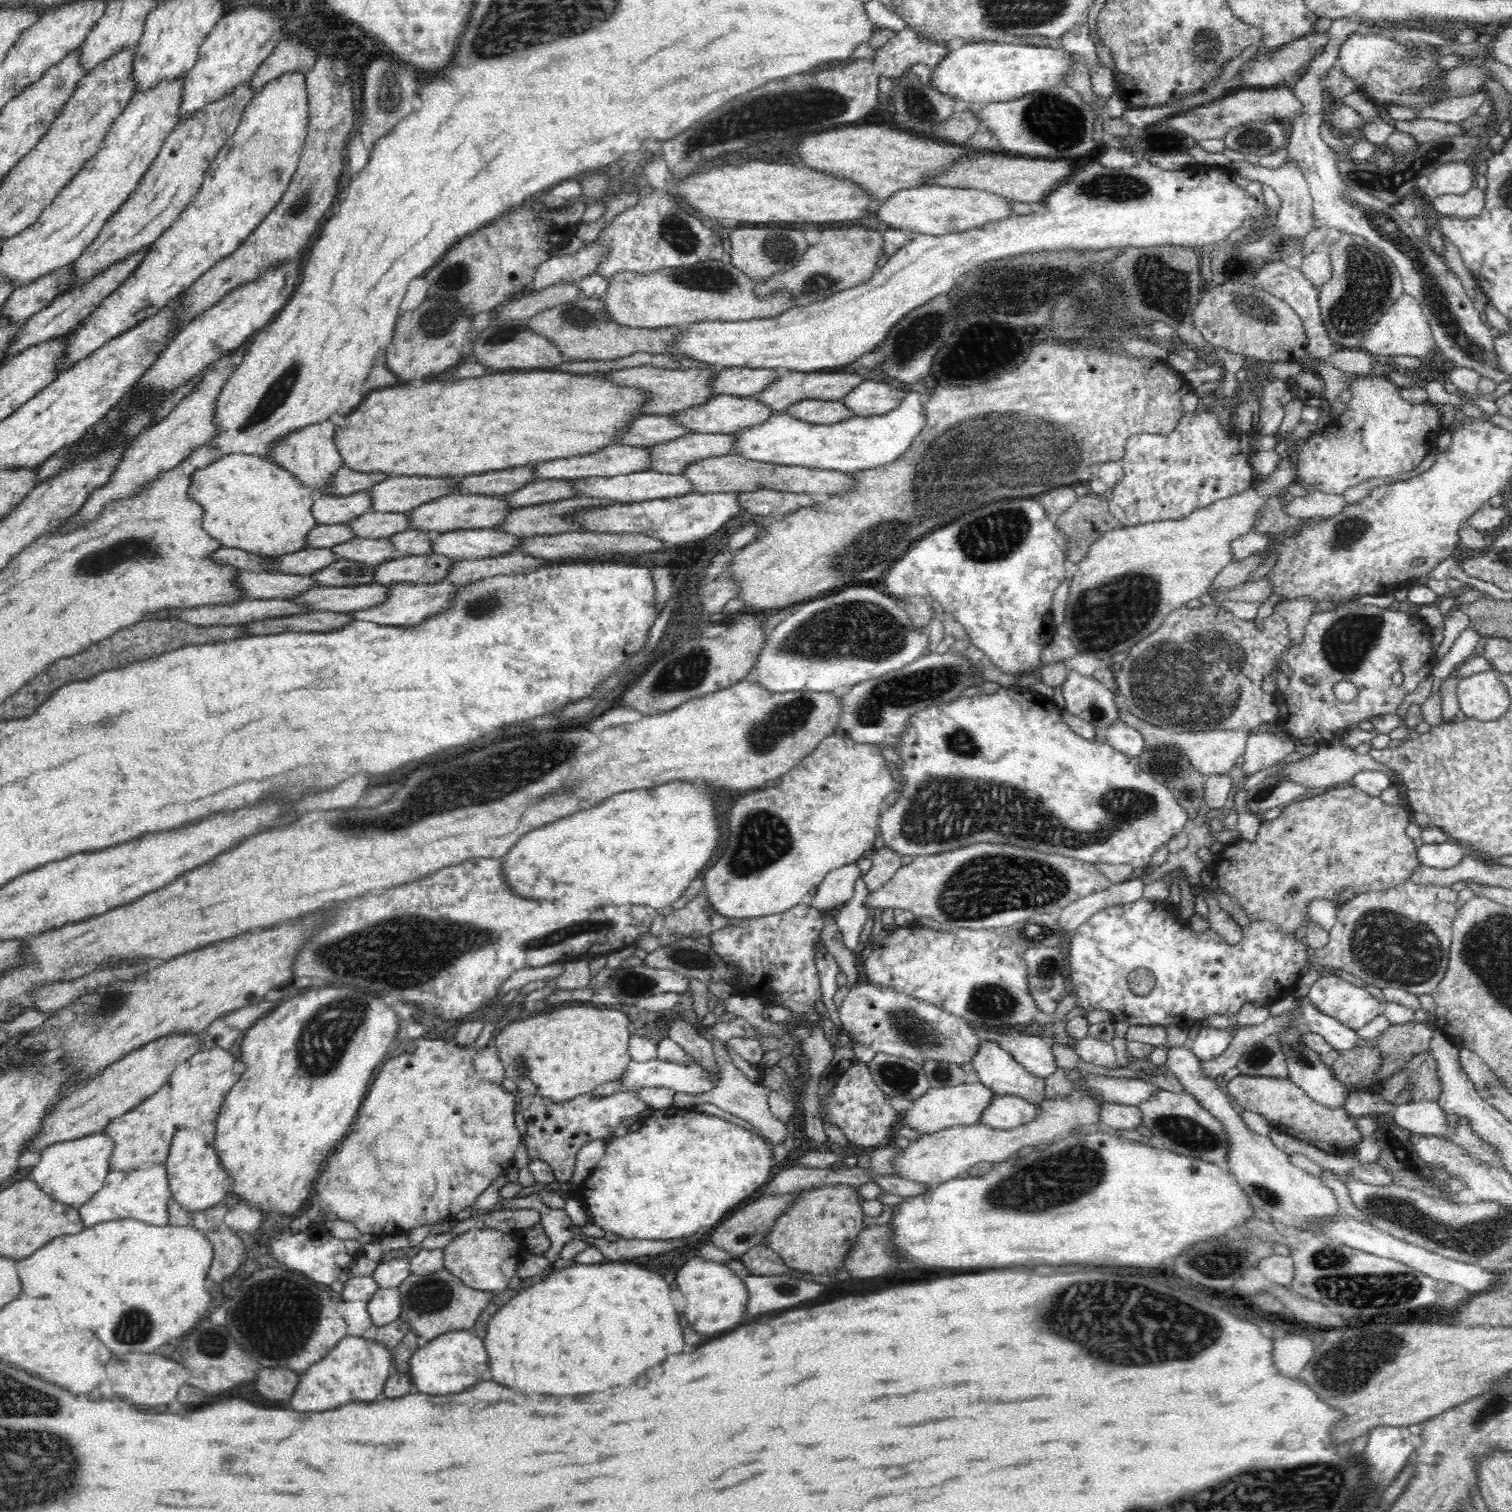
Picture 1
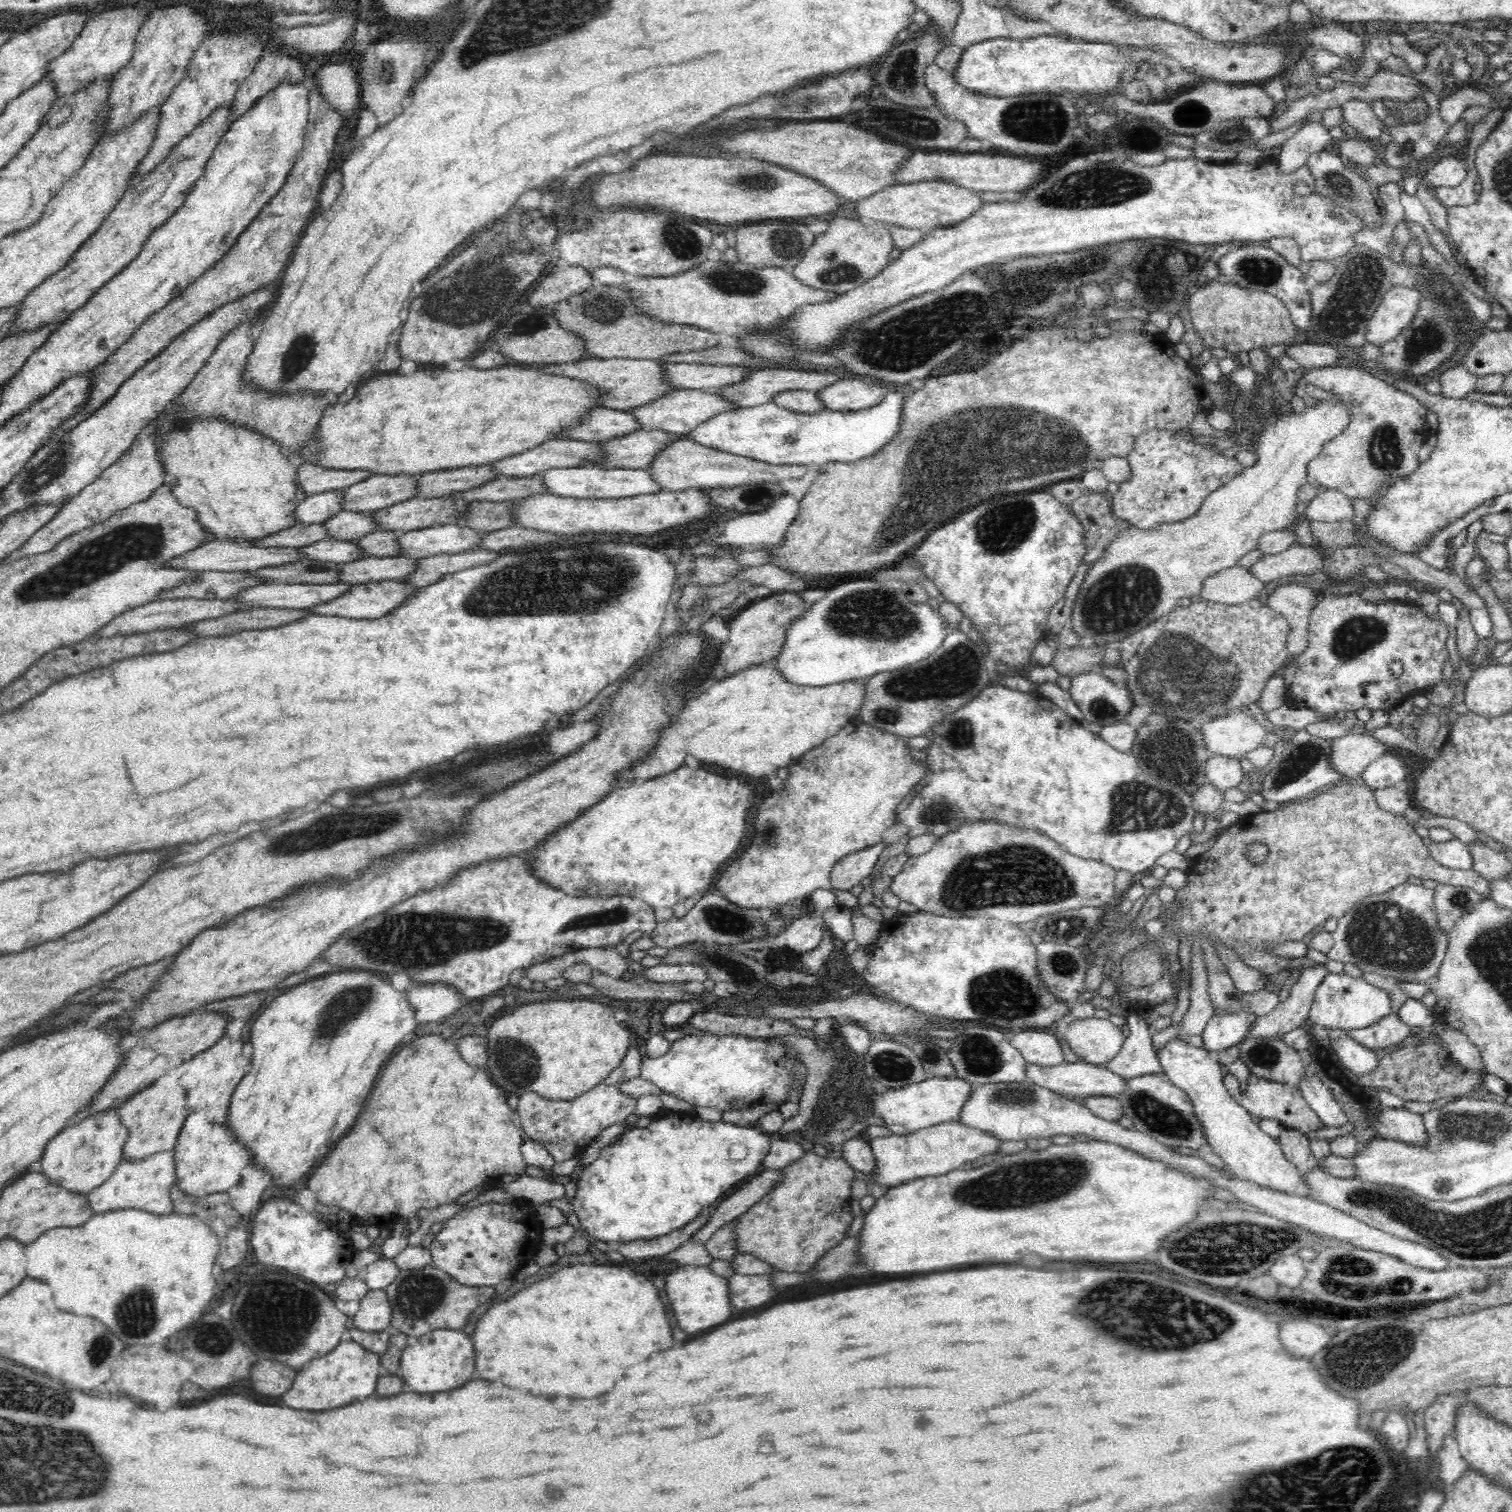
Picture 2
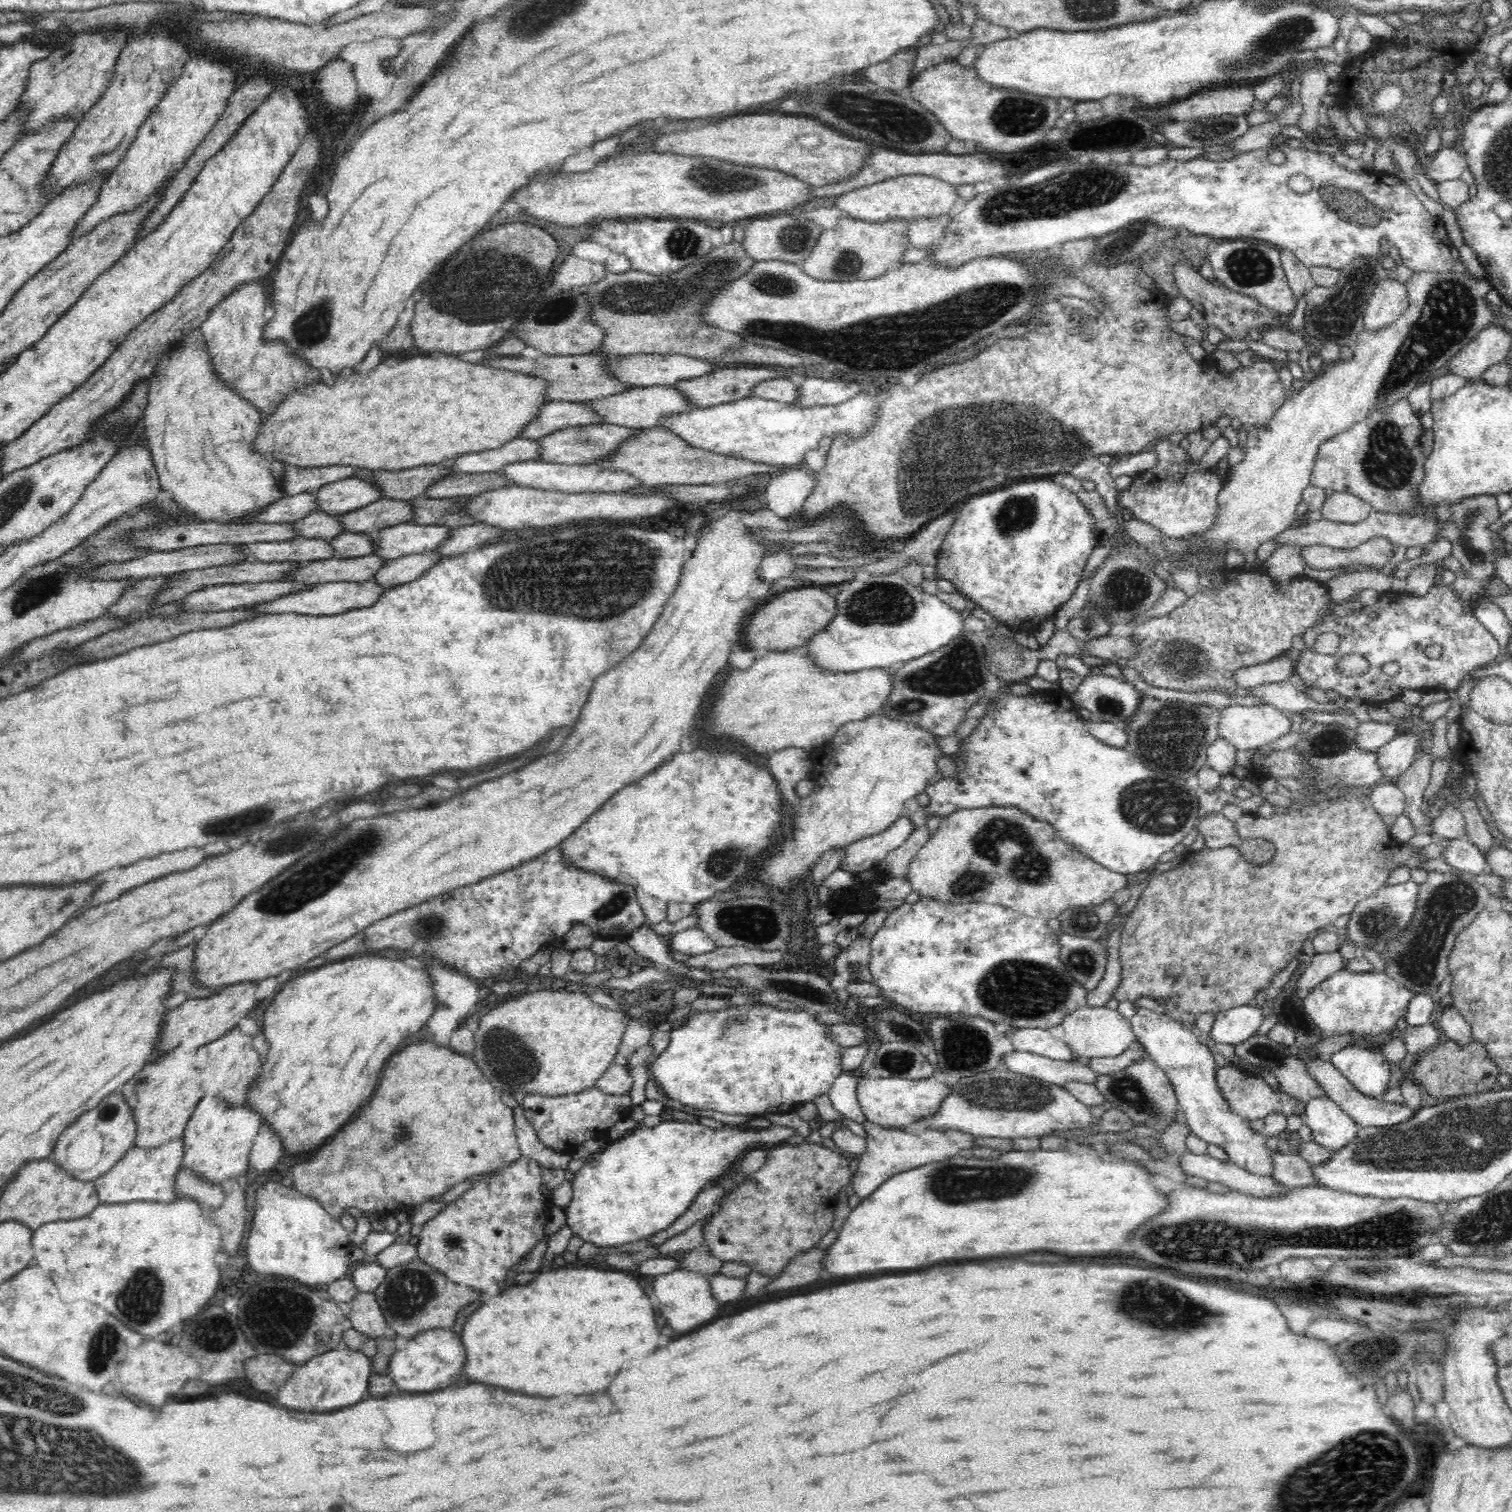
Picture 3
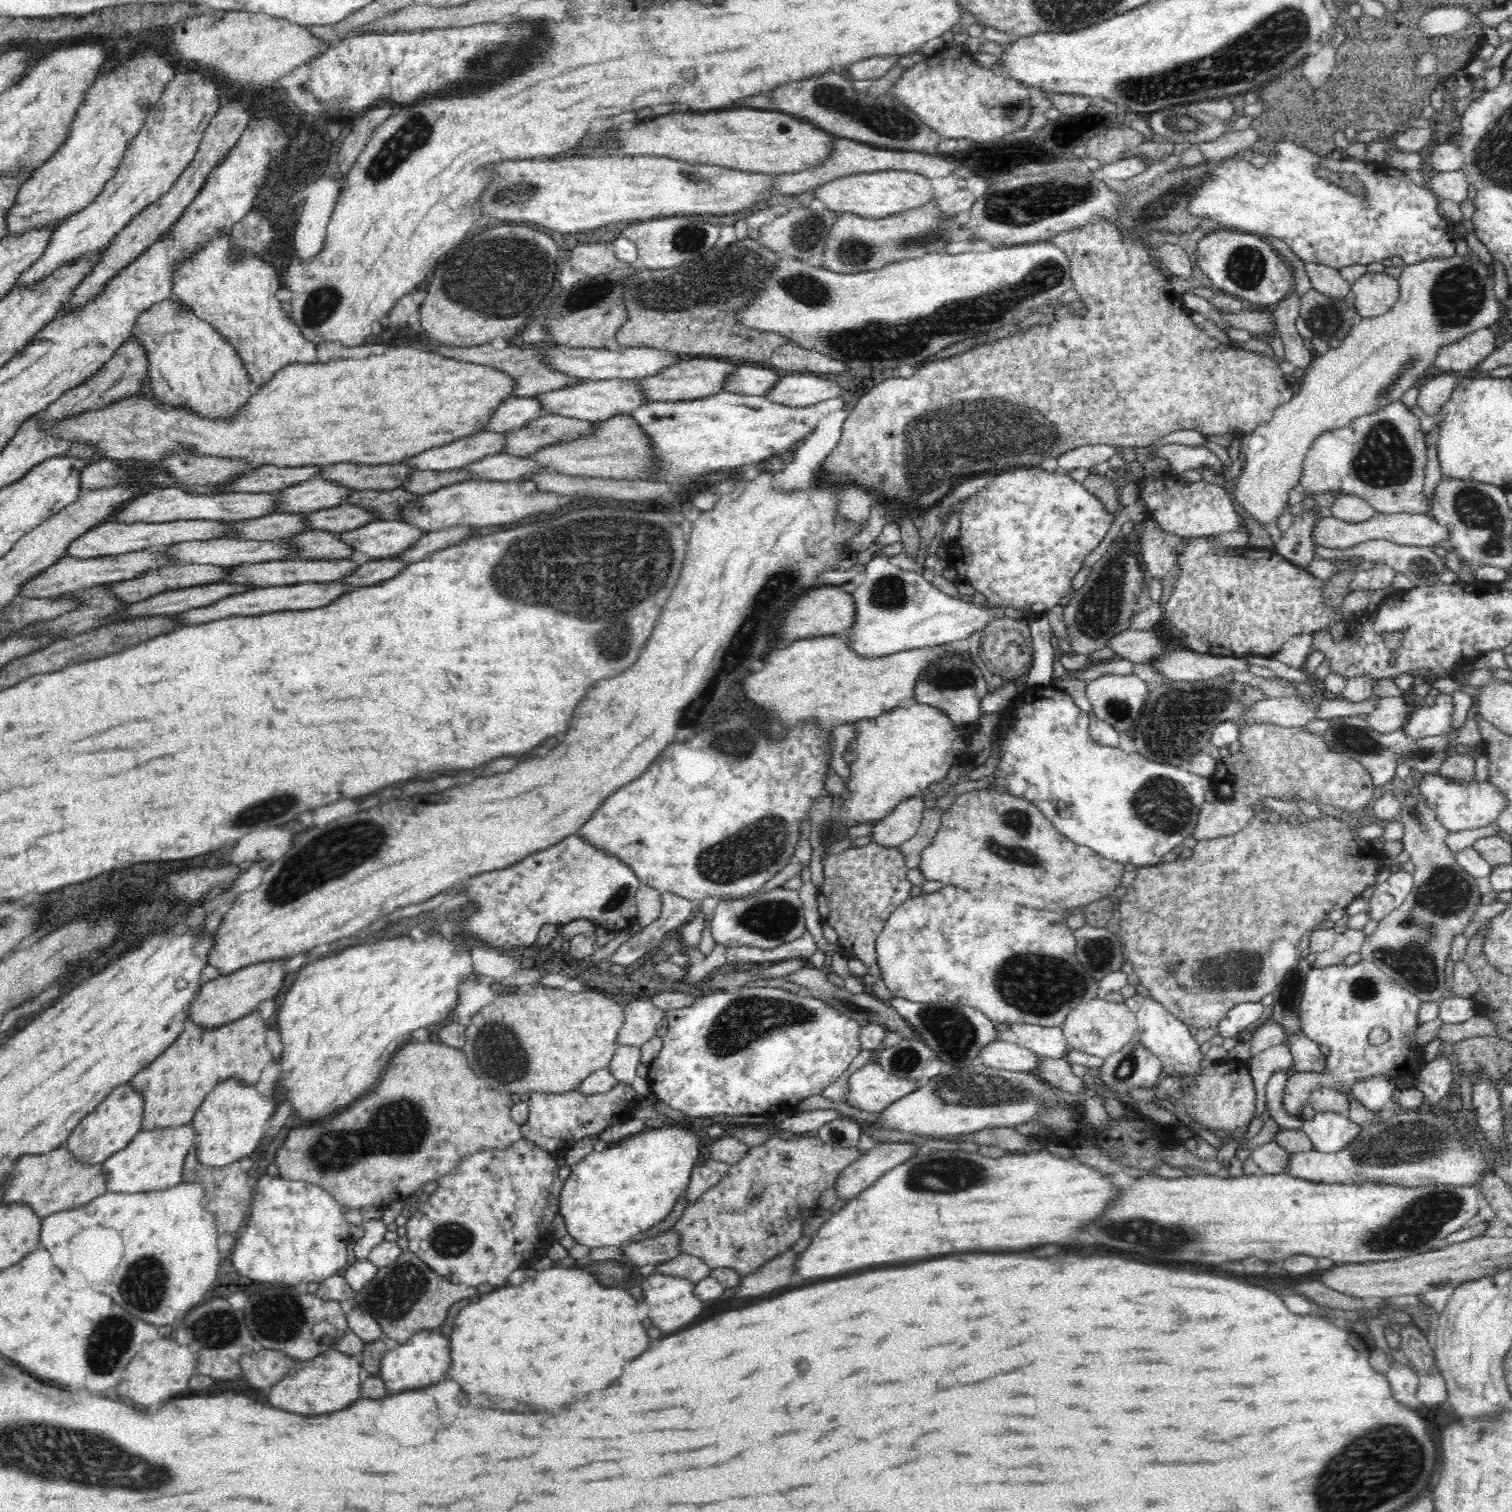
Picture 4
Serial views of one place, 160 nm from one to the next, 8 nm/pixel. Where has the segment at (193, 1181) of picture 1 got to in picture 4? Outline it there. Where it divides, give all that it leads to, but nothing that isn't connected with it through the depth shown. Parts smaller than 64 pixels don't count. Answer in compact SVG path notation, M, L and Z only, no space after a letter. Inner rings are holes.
M237 1080L220 1082L197 1108L192 1120L194 1134L192 1151L197 1162L208 1167L224 1167L249 1157L262 1140L264 1124L272 1116L278 1101L274 1093L268 1097L255 1086L245 1086Z

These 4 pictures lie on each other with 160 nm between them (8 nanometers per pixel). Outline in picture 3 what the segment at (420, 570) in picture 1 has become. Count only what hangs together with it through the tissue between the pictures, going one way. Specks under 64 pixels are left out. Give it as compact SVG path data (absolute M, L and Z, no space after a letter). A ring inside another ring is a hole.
M374 555L352 558L329 558L307 561L297 569L290 571L286 581L306 581L306 583L324 584L329 582L362 582L370 580L378 569L388 560Z

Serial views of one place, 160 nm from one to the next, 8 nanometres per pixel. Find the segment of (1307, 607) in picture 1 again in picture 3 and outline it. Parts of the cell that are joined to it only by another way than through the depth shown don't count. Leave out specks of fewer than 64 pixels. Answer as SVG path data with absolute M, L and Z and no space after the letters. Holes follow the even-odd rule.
M1280 545L1271 554L1271 556L1262 562L1264 571L1278 583L1289 583L1289 580L1304 576L1305 564L1299 558L1300 545ZM1288 651L1265 663L1238 668L1231 677L1245 692L1266 683L1282 682L1288 679L1294 673L1295 664L1296 662L1290 660Z

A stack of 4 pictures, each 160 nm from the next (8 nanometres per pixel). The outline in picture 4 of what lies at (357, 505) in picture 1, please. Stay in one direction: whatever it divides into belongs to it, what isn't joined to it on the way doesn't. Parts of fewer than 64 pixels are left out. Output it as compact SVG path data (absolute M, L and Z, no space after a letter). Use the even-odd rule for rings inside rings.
M178 486L153 488L152 492L130 500L127 506L116 513L115 521L120 524L134 522L159 523L175 520L215 520L239 521L249 518L260 518L265 514L278 513L278 503L272 493L230 492L230 494L196 495L188 494Z

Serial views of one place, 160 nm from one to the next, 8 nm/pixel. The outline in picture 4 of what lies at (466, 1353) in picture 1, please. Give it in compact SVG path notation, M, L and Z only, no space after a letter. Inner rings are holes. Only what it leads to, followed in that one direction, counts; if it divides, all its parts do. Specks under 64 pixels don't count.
M427 1329L418 1331L397 1348L386 1351L380 1363L380 1377L385 1382L388 1394L419 1390L442 1382L450 1370L450 1348L448 1338L444 1338L441 1332Z

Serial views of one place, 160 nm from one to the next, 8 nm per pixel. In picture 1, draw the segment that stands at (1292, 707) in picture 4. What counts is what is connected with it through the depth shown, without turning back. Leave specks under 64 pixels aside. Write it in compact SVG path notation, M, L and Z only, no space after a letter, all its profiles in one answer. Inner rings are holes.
M1119 708L1120 722L1124 722L1132 726L1136 731L1143 735L1146 748L1174 748L1176 751L1182 751L1186 755L1186 759L1190 760L1191 766L1206 778L1216 774L1224 776L1229 770L1235 766L1236 758L1242 756L1246 750L1246 744L1251 733L1246 729L1212 731L1212 732L1196 732L1195 730L1185 730L1178 732L1174 728L1160 728L1155 724L1150 724L1144 720L1140 720L1133 716L1128 710Z

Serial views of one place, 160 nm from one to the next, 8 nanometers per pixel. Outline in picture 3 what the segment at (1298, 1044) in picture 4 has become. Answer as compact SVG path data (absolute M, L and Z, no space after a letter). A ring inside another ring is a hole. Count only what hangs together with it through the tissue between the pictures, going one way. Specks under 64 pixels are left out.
M1316 1057L1305 1062L1306 1072L1315 1078L1324 1089L1327 1096L1339 1105L1344 1112L1351 1116L1361 1127L1392 1127L1412 1119L1416 1110L1410 1109L1406 1104L1386 1102L1382 1096L1366 1096L1356 1090L1354 1085L1340 1072L1331 1061Z

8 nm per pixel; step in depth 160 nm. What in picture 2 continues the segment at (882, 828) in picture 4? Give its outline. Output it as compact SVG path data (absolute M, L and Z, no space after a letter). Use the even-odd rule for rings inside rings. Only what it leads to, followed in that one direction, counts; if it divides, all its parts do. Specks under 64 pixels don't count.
M880 842L875 847L866 848L840 859L831 870L829 877L831 888L850 891L853 886L860 884L864 877L872 875L872 868L886 847L886 842Z

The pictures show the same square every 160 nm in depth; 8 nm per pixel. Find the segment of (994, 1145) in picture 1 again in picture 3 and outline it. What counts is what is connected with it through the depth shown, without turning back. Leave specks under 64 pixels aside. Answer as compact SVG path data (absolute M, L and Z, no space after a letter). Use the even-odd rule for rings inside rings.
M864 1121L862 1126L867 1132L867 1147L860 1155L858 1168L852 1178L852 1186L856 1196L864 1198L879 1190L891 1176L900 1175L916 1167L926 1166L928 1163L942 1163L958 1154L962 1148L976 1148L978 1140L970 1132L959 1129L926 1128L920 1133L906 1130L881 1127L870 1121Z

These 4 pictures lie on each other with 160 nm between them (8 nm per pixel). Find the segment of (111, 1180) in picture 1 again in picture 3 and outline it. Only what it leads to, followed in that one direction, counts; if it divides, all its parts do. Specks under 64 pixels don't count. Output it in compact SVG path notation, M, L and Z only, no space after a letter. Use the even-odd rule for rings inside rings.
M182 1138L171 1140L162 1147L143 1150L132 1147L106 1174L94 1182L100 1203L114 1204L131 1201L171 1203L177 1199L175 1194L175 1176L181 1169L184 1156Z

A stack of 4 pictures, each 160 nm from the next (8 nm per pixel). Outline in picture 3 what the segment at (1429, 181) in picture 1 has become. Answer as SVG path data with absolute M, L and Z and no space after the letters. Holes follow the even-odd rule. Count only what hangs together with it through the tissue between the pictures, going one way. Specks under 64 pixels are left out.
M1442 147L1432 154L1431 162L1424 167L1424 172L1434 182L1460 179L1466 168L1465 159L1456 151L1456 147Z

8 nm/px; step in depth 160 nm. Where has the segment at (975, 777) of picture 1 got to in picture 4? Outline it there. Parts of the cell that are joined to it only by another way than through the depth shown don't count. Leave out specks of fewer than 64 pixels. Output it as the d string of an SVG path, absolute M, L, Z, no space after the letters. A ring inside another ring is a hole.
M1052 685L1028 686L1011 700L1010 706L1016 708L1016 718L1020 716L1020 720L1002 720L1000 746L1004 754L996 772L998 780L994 784L1006 786L1008 792L1002 790L1004 794L1032 803L1073 843L1090 848L1116 863L1129 862L1137 867L1151 867L1161 863L1164 854L1193 835L1204 798L1212 790L1209 778L1196 776L1170 764L1148 762L1138 752L1126 753L1119 747L1118 760L1108 760L1106 746L1100 746L1091 738L1089 726L1092 714L1080 710L1072 696L1062 688Z

